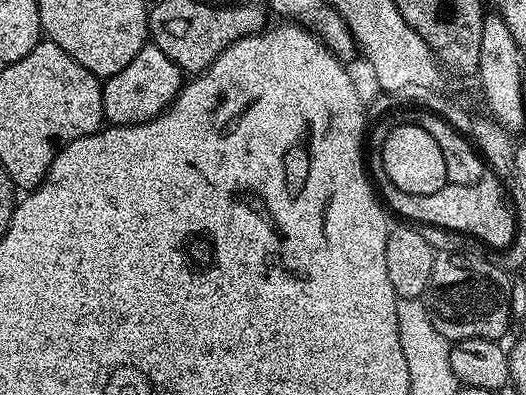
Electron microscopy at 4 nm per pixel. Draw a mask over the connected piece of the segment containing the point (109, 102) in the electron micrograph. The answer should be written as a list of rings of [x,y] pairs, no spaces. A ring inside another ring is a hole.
[[[148,43],[124,67],[124,71],[116,71],[116,75],[105,78],[102,81],[102,112],[105,120],[110,125],[139,125],[145,121],[151,121],[165,113],[174,103],[184,84],[184,74],[164,51],[160,51],[152,43]]]

